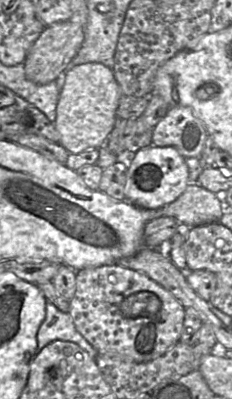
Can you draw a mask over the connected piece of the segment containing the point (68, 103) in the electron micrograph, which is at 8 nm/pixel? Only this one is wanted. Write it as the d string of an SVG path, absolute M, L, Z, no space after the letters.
M95 62L71 68L66 74L56 107L55 128L60 135L58 143L72 154L104 146L115 126L119 100L120 86L111 68Z

